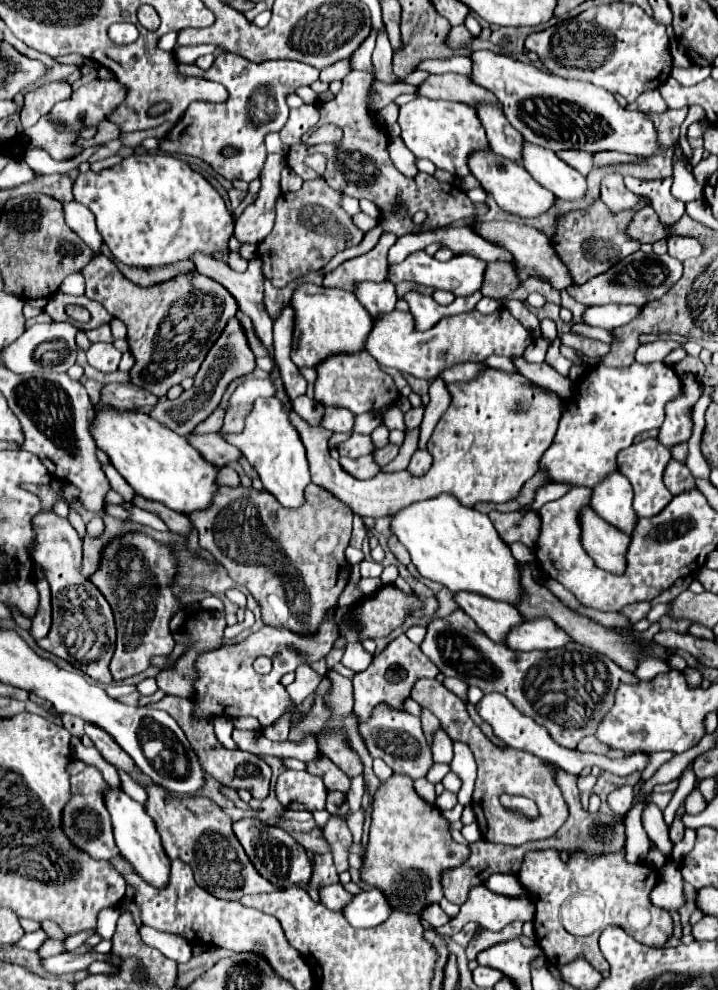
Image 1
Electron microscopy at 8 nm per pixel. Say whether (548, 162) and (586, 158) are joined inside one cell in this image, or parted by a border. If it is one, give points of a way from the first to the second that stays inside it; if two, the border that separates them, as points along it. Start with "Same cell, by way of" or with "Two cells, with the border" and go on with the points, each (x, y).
Two cells, with the border (556, 152), (556, 155), (562, 161), (564, 161), (565, 164), (570, 165), (571, 168), (576, 169), (578, 173), (581, 173), (585, 178), (587, 178)

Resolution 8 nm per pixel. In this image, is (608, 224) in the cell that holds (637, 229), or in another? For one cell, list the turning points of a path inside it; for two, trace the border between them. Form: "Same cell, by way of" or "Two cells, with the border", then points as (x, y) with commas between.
Two cells, with the border (634, 211), (635, 215), (624, 233), (625, 236), (639, 241), (642, 245)

